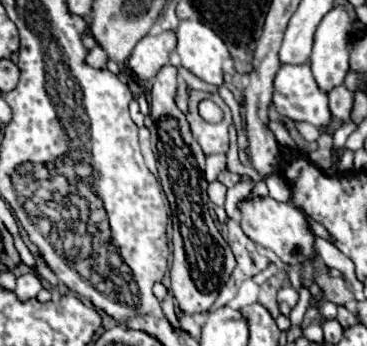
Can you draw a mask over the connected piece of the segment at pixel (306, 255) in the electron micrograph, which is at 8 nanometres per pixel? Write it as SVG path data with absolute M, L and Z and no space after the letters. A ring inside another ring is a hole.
M243 197L237 203L239 209L239 223L243 233L253 239L257 245L271 249L283 263L291 265L291 267L299 267L305 259L311 259L315 253L315 245L313 245L313 233L309 229L309 223L303 215L303 211L299 211L297 207L293 207L291 203L279 203L273 197Z

